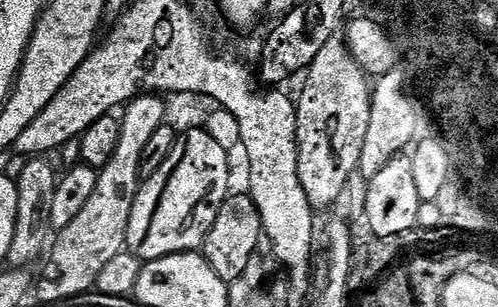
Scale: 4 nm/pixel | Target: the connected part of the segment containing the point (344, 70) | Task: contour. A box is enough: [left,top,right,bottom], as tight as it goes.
[296,30,372,214]

